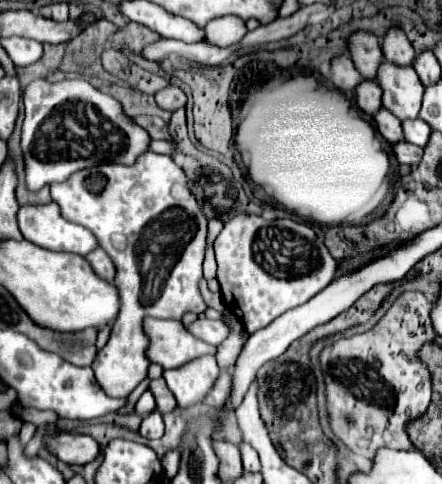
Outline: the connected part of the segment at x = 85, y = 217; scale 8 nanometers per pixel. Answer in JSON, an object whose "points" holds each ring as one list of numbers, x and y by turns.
{"points":[[155,152,141,154,131,166,111,162,79,170,71,174,69,180,51,184,51,198,59,204,61,216,65,220,81,224,95,234,99,246,109,252,115,264,115,286,121,296,121,310,113,324,109,342,99,350,93,362,93,372,107,396,125,398,139,386,139,382,147,378,149,360,145,358,145,348,149,344,149,338,143,332,143,318,151,316,181,320,185,312,201,314,207,308,199,292,199,280,203,276,201,264,205,254,207,218,203,216,197,200,187,188,185,172,173,162,171,156]]}

